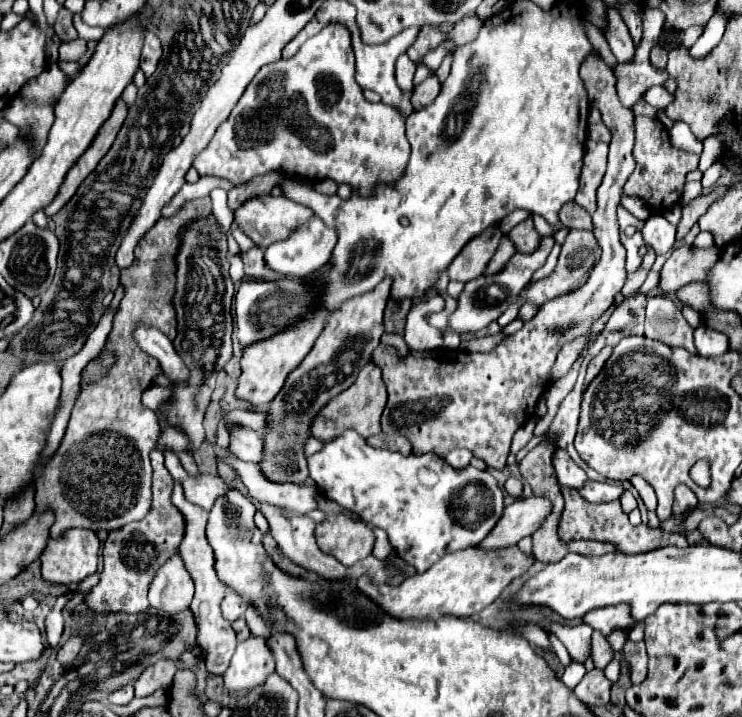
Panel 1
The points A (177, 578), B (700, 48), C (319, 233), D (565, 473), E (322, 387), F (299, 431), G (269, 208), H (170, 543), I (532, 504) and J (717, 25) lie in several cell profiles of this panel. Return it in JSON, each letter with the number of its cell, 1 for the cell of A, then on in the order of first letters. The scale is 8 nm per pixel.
{"A":1,"B":2,"C":3,"D":4,"E":5,"F":5,"G":6,"H":7,"I":8,"J":2}

